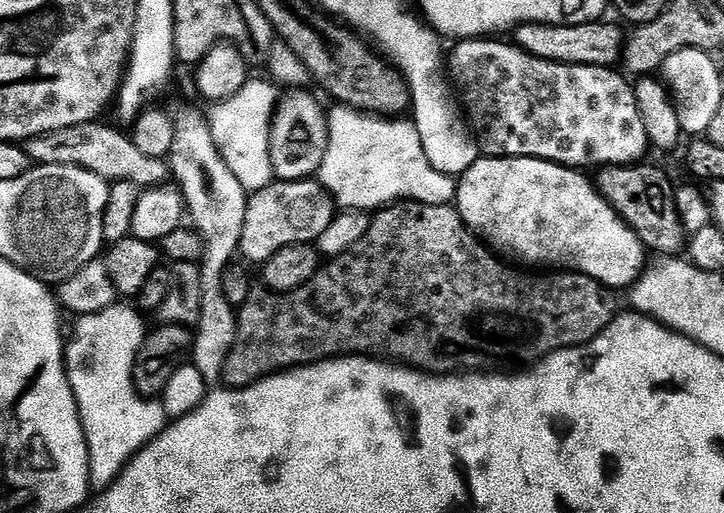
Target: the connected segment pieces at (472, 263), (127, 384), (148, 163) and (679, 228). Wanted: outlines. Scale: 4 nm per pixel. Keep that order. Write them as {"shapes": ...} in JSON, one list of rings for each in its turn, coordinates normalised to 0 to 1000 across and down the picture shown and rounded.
{"shapes":[[[[561,390],[548,394],[526,404],[521,421],[515,419],[508,431],[508,446],[506,456],[500,456],[500,464],[494,464],[494,472],[483,487],[478,487],[470,499],[454,505],[452,513],[443,520],[442,528],[436,530],[428,544],[419,554],[405,563],[403,569],[380,569],[377,565],[354,565],[344,577],[343,587],[337,591],[329,604],[327,620],[323,624],[323,661],[319,665],[315,680],[315,696],[309,702],[307,719],[307,741],[314,754],[318,756],[341,756],[344,749],[354,747],[355,741],[363,741],[366,733],[374,733],[384,725],[391,725],[405,713],[419,713],[421,710],[438,710],[442,702],[457,702],[467,694],[485,694],[488,690],[494,694],[512,694],[515,698],[535,698],[541,706],[557,706],[568,715],[579,717],[581,721],[595,721],[604,729],[624,729],[631,721],[696,721],[700,719],[700,710],[718,710],[713,713],[733,713],[747,698],[760,692],[762,686],[769,686],[778,678],[791,678],[800,671],[815,667],[822,655],[830,647],[848,620],[848,606],[845,608],[845,577],[847,571],[836,561],[833,554],[826,552],[820,542],[807,538],[802,530],[791,530],[789,526],[768,526],[761,534],[751,534],[757,538],[733,538],[733,528],[720,526],[717,520],[709,519],[706,513],[698,511],[692,501],[686,499],[684,491],[675,487],[659,464],[652,450],[649,450],[641,437],[641,429],[635,421],[634,409],[624,398],[579,398],[575,390]]],[[[162,589],[153,600],[141,604],[135,612],[109,618],[104,626],[105,641],[99,647],[99,663],[97,655],[91,671],[94,743],[102,760],[102,776],[122,871],[122,942],[133,955],[148,951],[177,906],[177,899],[199,867],[214,858],[229,832],[229,809],[222,782],[195,772],[188,762],[188,749],[182,741],[188,692],[202,653],[200,618],[186,598],[175,600],[170,591]]],[[[144,238],[91,246],[86,253],[65,257],[37,275],[40,314],[69,324],[102,324],[135,339],[135,347],[155,359],[180,355],[186,366],[203,370],[231,361],[235,351],[235,320],[228,308],[210,308],[196,300],[175,255],[164,257]]],[[[894,320],[847,322],[833,326],[823,345],[825,372],[844,400],[862,431],[878,452],[891,485],[906,491],[914,503],[934,503],[946,493],[950,480],[950,450],[948,448],[935,405],[932,365],[924,347],[909,327]]]]}

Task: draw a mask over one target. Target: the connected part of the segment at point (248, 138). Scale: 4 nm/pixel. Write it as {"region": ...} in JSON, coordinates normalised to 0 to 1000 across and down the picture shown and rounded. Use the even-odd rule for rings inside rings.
{"region":[[[344,154],[329,183],[320,185],[318,193],[300,197],[287,218],[291,267],[296,269],[297,285],[319,337],[345,378],[365,368],[378,347],[370,265],[387,187],[381,183],[383,170],[369,154],[365,156]]]}

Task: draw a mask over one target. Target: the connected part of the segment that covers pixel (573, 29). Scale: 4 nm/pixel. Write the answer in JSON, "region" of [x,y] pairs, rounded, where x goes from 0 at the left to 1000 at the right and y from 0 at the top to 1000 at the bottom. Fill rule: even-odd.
{"region":[[[833,37],[814,39],[809,47],[720,47],[711,57],[710,78],[721,99],[733,109],[742,109],[760,121],[772,125],[802,125],[804,129],[826,129],[827,133],[844,133],[858,123],[865,84],[865,62],[855,55],[858,49],[834,47]]]}

